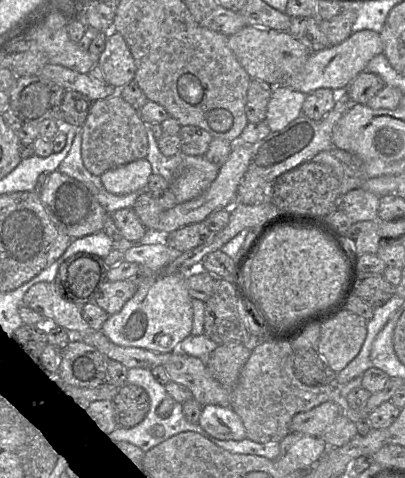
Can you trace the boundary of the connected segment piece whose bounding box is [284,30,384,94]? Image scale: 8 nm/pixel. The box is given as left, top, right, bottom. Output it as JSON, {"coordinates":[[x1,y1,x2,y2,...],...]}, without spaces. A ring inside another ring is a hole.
{"coordinates":[[372,30,351,33,343,42,311,53,300,72,290,77,284,85,304,94,310,94,320,88,343,92,359,73,366,70,368,62,374,56,383,53,383,50,379,33]]}

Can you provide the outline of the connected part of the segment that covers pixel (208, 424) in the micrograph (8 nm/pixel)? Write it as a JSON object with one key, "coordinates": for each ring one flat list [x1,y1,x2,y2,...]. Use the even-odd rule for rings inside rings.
{"coordinates":[[203,405,197,423,207,434,219,440,242,440,246,437,241,418,230,406]]}

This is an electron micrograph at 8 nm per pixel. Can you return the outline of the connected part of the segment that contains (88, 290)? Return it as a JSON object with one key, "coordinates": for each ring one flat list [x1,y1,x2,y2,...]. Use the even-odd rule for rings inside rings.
{"coordinates":[[77,253,60,265,54,283,66,300,83,306,94,302,96,293,107,280,108,269,105,257]]}

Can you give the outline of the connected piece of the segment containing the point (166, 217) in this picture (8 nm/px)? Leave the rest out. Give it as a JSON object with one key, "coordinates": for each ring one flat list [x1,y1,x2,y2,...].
{"coordinates":[[235,143,228,159,220,167,217,177,212,181,209,187,199,196,189,201,178,203,175,207,163,209,157,223,156,231,168,234,184,226,205,221,206,218,215,210,231,208,236,203,236,192,238,185,249,169,251,159,251,145]]}

